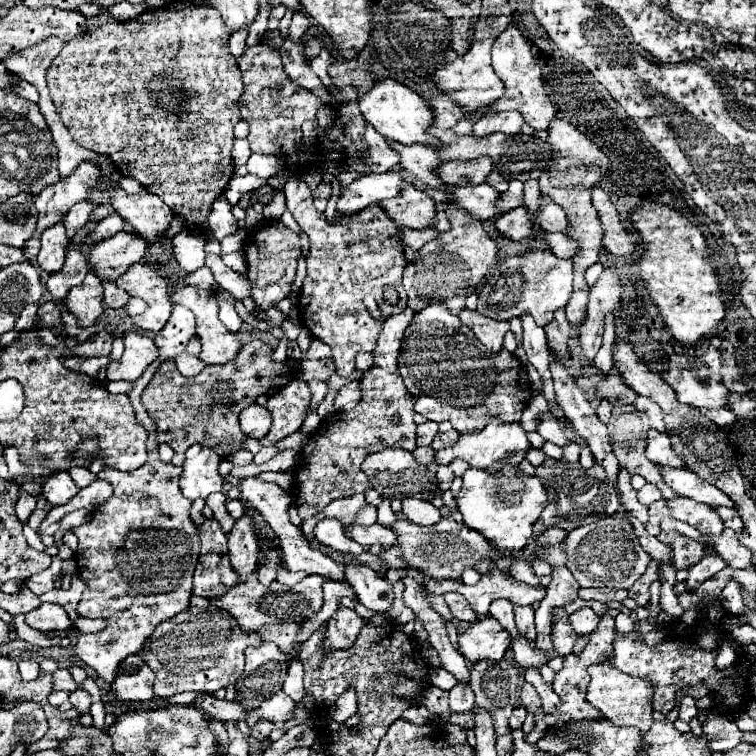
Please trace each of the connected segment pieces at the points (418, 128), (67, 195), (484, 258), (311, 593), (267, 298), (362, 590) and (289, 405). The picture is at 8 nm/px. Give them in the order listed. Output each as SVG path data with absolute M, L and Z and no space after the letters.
M381 79L375 83L375 87L371 91L367 91L363 97L359 97L357 103L359 103L359 109L365 117L365 121L371 123L375 127L375 131L381 133L385 139L391 139L391 141L397 141L403 145L421 143L421 145L441 147L441 141L429 133L429 127L433 127L433 123L435 123L433 109L421 95L411 91L409 87L405 87L393 79Z
M93 161L79 163L71 175L61 177L57 183L45 187L37 195L37 229L33 239L25 245L25 259L31 261L37 257L39 251L39 237L45 227L51 227L59 221L59 215L65 215L75 203L87 199L89 187L101 179L101 169Z
M459 207L447 209L447 217L453 229L449 233L441 233L437 241L421 247L417 259L407 263L403 271L403 287L409 295L407 305L413 311L421 311L425 305L437 299L449 303L451 313L459 315L465 307L463 295L477 289L477 285L497 259L497 243L489 237L481 221L473 219L473 215L465 215L465 211L459 211Z
M255 569L245 583L239 583L237 587L233 587L229 595L211 599L211 603L229 611L237 619L243 631L257 633L261 635L263 641L273 641L283 653L291 655L295 649L295 639L301 631L301 625L305 623L305 619L311 619L323 605L323 589L321 589L323 583L325 579L321 579L319 575L309 575L293 587L281 585L279 581L273 581L271 585L261 585Z
M279 221L257 229L251 235L251 239L245 243L247 275L253 281L253 295L251 297L261 305L261 309L269 309L289 295L289 291L293 287L299 255L301 255L299 235Z
M321 545L319 550L324 555L330 557L336 563L339 563L345 569L345 579L353 585L357 597L361 603L373 611L385 613L393 601L393 587L385 583L371 567L363 563L353 563L351 553L335 551L329 546Z
M295 379L293 383L289 383L279 391L273 391L265 405L273 415L273 423L269 433L261 439L261 443L269 445L281 437L287 437L299 431L301 423L309 413L311 399L313 399L311 387L307 381L301 381L301 379Z

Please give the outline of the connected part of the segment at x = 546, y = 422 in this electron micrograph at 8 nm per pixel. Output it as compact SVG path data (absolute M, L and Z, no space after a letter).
M543 415L543 417L541 417L541 425L539 425L537 431L539 431L547 441L563 447L563 445L569 445L569 443L571 443L571 439L567 437L567 427L569 427L567 419L555 419L553 415Z

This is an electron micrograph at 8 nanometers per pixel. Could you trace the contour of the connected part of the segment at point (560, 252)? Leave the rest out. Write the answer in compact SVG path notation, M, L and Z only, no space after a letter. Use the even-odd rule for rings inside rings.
M544 233L544 240L550 251L563 259L574 256L580 249L577 241L569 238L563 233Z

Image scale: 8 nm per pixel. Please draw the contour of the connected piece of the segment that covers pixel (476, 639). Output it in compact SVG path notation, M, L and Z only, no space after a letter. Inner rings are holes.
M493 615L475 621L463 635L459 635L461 653L469 661L479 661L479 659L499 661L511 647L511 643L513 639L509 631L503 629Z

